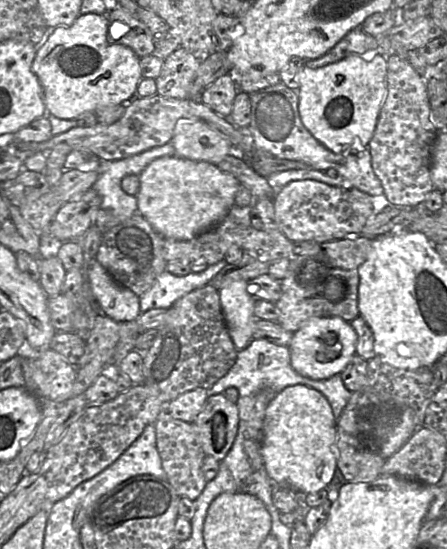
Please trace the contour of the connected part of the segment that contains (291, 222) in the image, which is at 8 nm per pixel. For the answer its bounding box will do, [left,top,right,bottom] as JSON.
[273,180,374,243]

